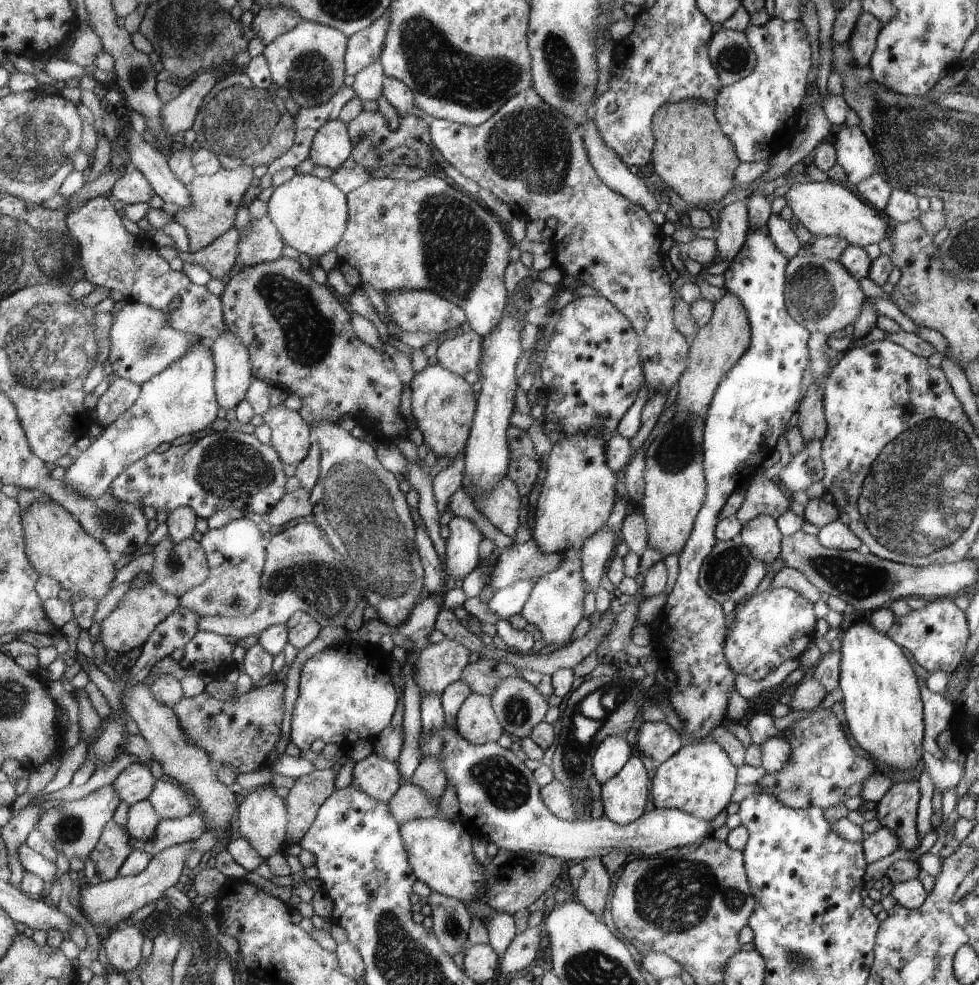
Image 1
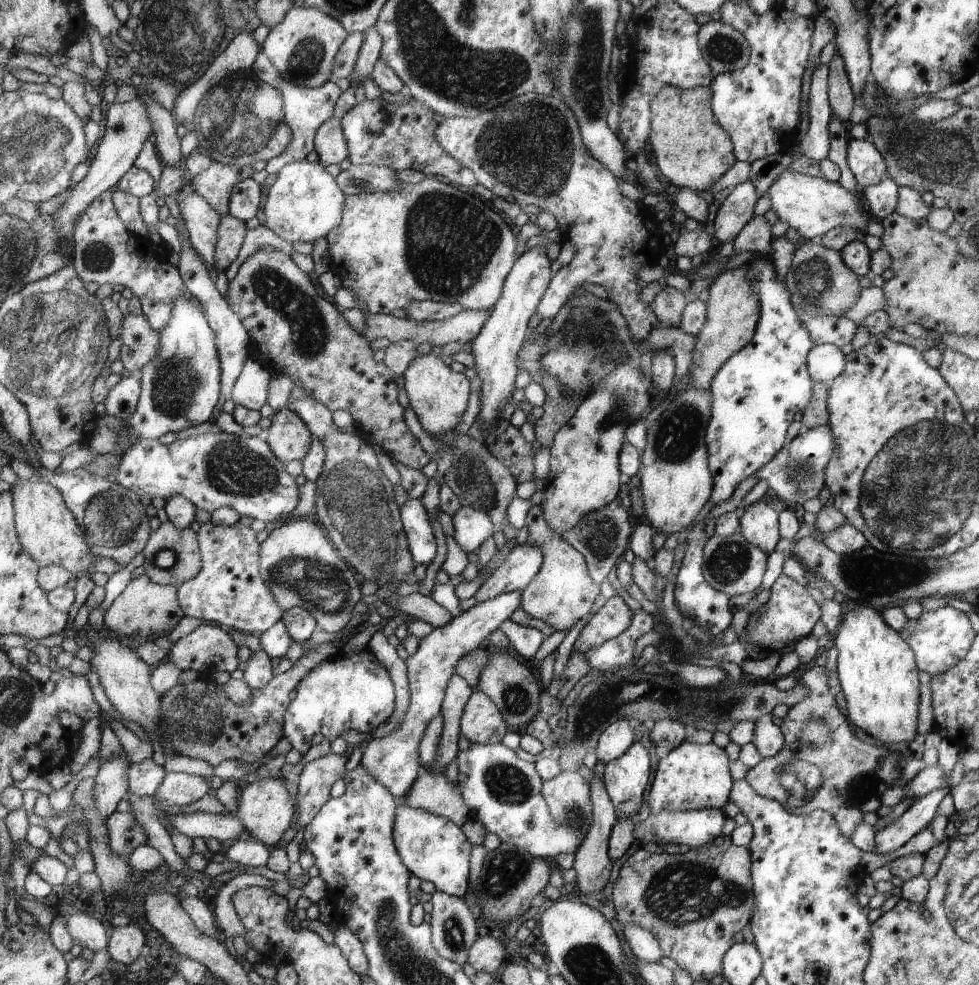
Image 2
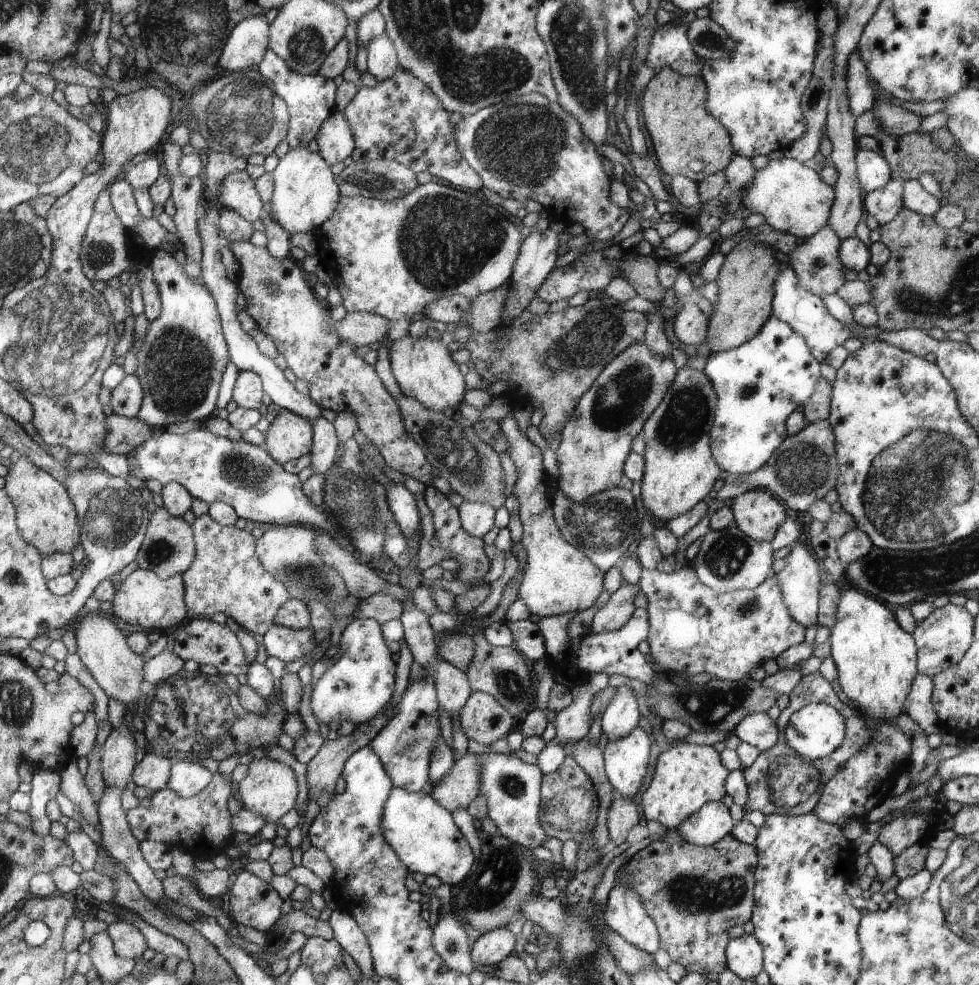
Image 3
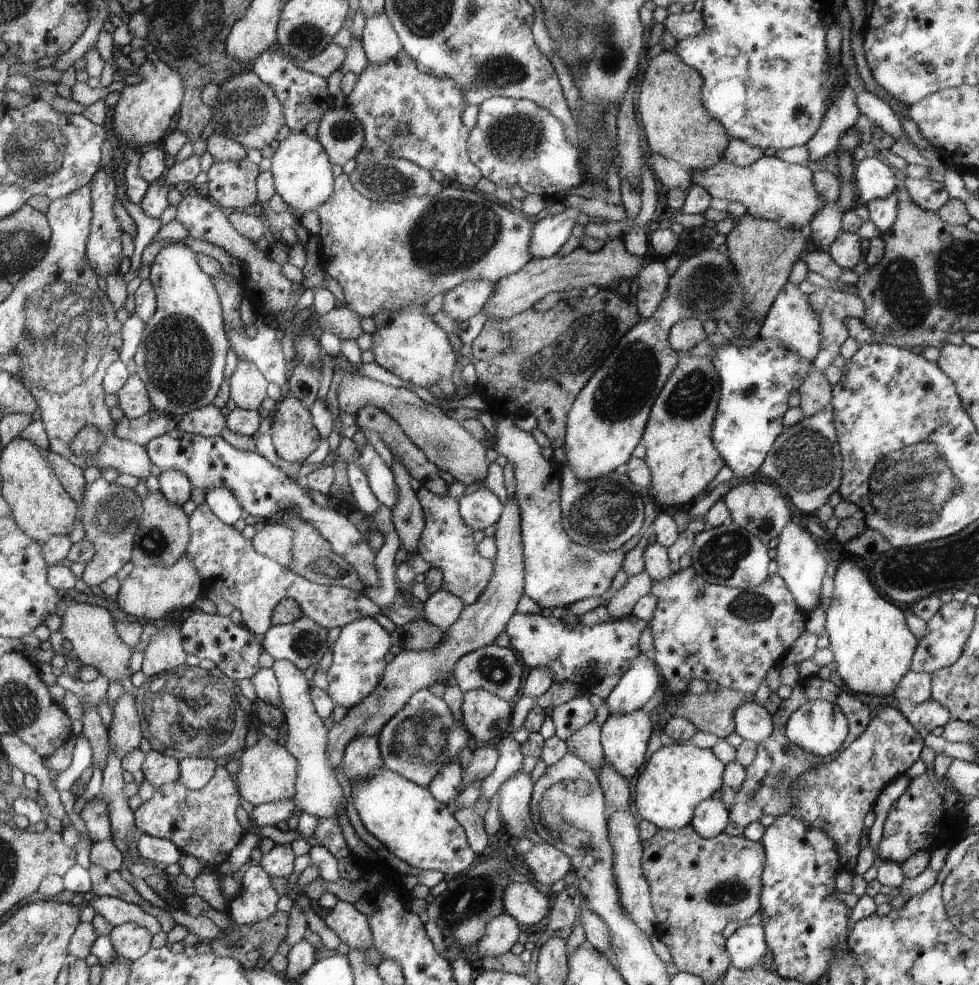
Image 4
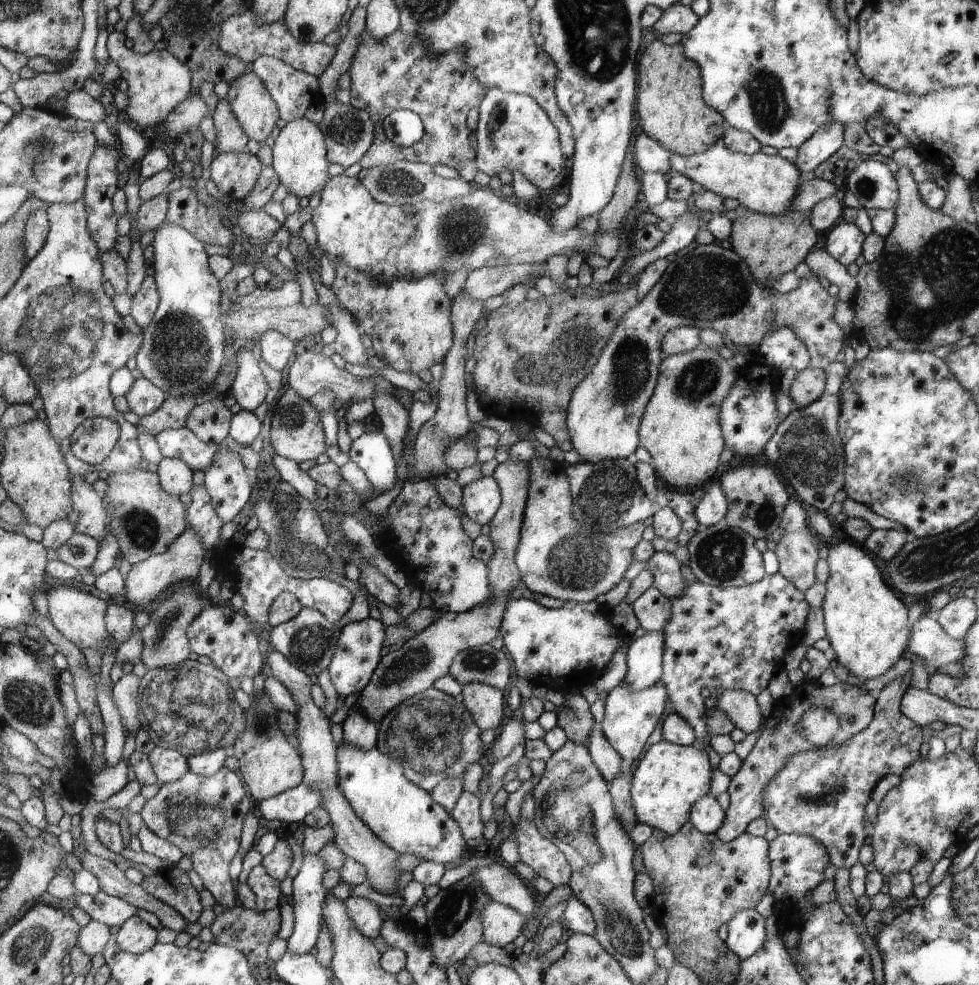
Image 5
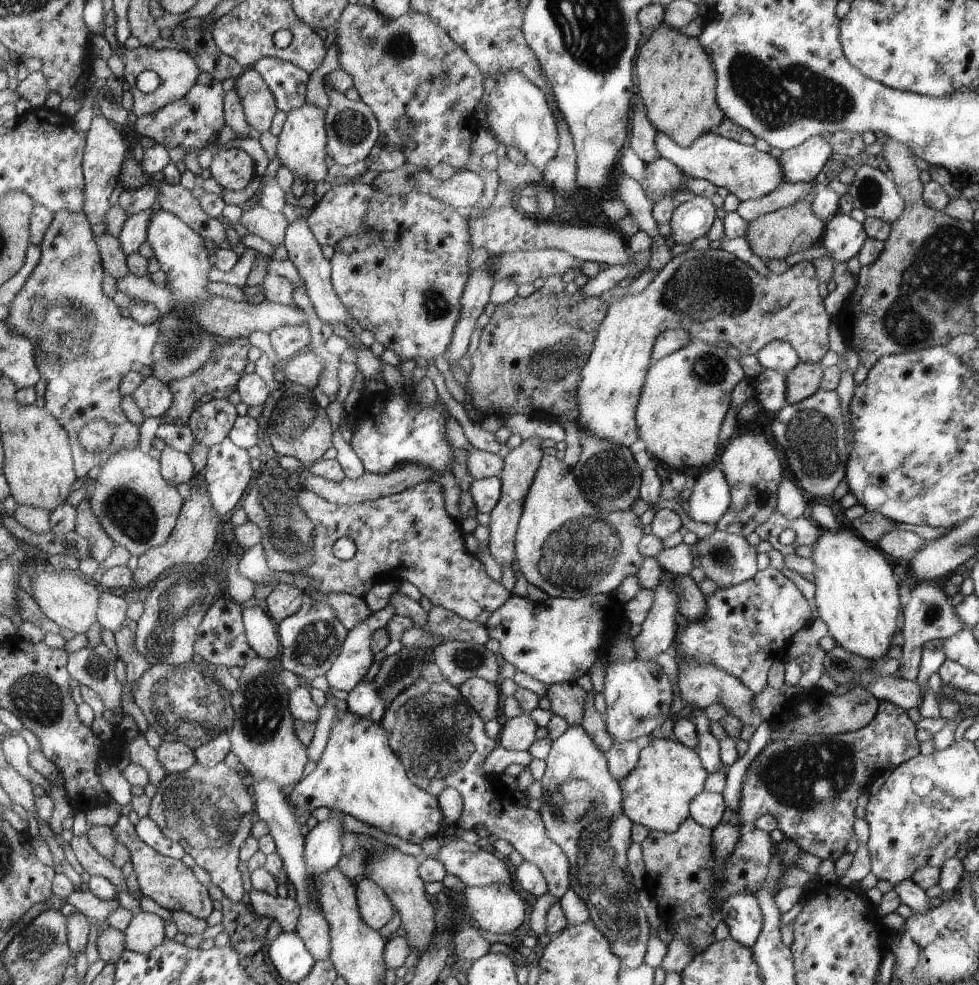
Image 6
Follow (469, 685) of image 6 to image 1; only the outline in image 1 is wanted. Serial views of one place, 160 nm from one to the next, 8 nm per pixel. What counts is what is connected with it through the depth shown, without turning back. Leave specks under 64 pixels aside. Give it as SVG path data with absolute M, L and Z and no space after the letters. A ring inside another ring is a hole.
M471 693L462 703L455 729L468 742L476 745L496 743L504 734L492 698L478 693Z

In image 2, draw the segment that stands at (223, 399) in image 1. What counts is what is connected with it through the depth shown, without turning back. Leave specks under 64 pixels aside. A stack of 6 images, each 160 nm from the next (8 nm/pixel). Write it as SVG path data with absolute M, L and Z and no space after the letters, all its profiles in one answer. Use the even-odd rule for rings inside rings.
M180 238L180 242L182 248L178 264L180 274L184 278L184 282L187 283L191 293L195 295L199 303L202 303L201 306L204 307L203 311L207 315L208 320L210 320L211 329L215 331L215 342L218 344L220 362L222 363L223 382L222 385L220 385L220 390L224 398L231 399L235 382L240 376L245 362L249 359L248 347L250 344L250 337L244 325L238 320L235 312L230 308L225 298L220 295L218 289L216 289L215 283L212 282L208 275L209 270L207 270L203 262L196 257L197 254L191 247L189 239L186 238L182 240Z

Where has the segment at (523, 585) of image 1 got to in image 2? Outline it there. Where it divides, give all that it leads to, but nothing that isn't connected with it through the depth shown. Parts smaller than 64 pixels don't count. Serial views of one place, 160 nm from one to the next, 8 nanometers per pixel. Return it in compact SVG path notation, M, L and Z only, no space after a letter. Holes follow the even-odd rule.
M514 591L502 593L494 598L474 605L462 611L460 616L442 628L434 629L429 635L419 640L419 647L412 656L409 656L407 675L411 692L410 704L402 724L389 735L381 739L370 738L365 745L360 765L367 769L380 784L383 784L396 799L406 797L423 768L419 756L419 744L427 726L438 713L442 712L442 704L446 698L447 686L455 674L460 660L478 649L491 632L494 632L507 621L516 609L521 608L522 592Z

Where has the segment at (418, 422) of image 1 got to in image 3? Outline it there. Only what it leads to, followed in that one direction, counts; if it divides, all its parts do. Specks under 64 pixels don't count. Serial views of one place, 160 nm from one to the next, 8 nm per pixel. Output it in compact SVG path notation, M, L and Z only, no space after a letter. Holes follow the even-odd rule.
M406 334L400 340L391 341L388 348L390 367L403 395L418 400L424 408L434 412L446 412L448 408L460 406L466 392L466 382L458 364L450 358L450 352L441 339L434 340L426 335L414 338L411 334Z

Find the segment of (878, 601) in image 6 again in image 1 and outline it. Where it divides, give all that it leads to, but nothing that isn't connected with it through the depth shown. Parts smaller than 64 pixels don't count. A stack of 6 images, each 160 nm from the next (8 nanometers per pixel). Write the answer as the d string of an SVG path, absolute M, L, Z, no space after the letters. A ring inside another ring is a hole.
M856 622L848 628L846 636L842 636L839 651L841 654L839 686L843 692L846 726L852 738L862 750L872 754L872 758L876 758L888 770L897 771L899 774L904 770L912 770L923 758L925 724L919 679L906 654L902 652L899 644L876 630L870 622Z

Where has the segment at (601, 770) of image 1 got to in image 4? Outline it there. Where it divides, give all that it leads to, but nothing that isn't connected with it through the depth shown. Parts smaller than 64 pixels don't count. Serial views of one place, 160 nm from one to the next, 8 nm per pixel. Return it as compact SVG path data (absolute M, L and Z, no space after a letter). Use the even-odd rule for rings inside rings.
M642 653L605 699L610 715L627 715L640 710L660 688L662 678L651 653Z

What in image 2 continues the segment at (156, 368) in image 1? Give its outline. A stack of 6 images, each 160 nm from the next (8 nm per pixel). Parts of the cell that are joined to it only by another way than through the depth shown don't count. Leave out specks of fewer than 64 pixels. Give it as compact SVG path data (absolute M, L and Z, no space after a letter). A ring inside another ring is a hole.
M128 313L122 319L119 337L122 346L118 357L128 372L142 370L155 360L161 349L161 334L144 313Z

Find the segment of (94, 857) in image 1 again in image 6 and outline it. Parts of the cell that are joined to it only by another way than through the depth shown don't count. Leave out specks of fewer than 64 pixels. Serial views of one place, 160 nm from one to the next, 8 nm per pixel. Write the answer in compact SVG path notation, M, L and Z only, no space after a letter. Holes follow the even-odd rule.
M220 762L212 768L196 764L187 772L167 774L157 785L157 792L151 798L148 818L152 818L163 834L180 842L186 848L196 865L204 868L212 884L232 902L246 900L243 878L238 870L238 850L250 836L254 818L254 800L246 790L242 776Z

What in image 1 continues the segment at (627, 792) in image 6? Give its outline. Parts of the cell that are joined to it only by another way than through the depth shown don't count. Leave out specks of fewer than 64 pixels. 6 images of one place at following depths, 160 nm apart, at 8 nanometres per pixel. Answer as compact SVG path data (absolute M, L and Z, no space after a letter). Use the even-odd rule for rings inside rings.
M710 739L683 746L652 776L652 802L661 809L678 809L703 821L716 818L728 804L736 788L736 766L726 751Z

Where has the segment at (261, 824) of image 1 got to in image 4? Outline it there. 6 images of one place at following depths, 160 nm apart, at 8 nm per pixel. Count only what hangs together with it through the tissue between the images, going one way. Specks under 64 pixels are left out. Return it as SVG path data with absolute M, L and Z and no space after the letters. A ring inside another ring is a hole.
M266 736L258 740L256 745L242 751L237 782L240 796L244 798L247 807L253 808L264 803L294 798L296 782L298 782L299 761L295 755L288 752L287 747Z

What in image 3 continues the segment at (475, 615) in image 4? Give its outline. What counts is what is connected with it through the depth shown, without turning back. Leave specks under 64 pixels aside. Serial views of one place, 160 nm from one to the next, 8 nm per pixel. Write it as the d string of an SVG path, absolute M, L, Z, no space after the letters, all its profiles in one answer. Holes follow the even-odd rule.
M388 702L382 714L376 714L372 720L368 720L364 724L358 724L348 736L338 736L336 740L325 740L318 754L308 762L306 782L309 783L309 801L316 802L318 807L322 809L333 800L337 795L337 780L343 775L343 767L346 765L348 758L351 758L356 750L369 746L370 742L378 736L380 730L383 730L384 726L395 716L396 711L396 706L392 702Z

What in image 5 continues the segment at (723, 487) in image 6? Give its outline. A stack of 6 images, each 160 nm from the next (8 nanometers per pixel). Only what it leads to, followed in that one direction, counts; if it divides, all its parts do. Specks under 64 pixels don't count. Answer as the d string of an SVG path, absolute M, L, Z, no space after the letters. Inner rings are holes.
M714 480L712 484L704 489L704 497L694 509L694 512L700 527L708 528L724 520L728 501L718 480Z

